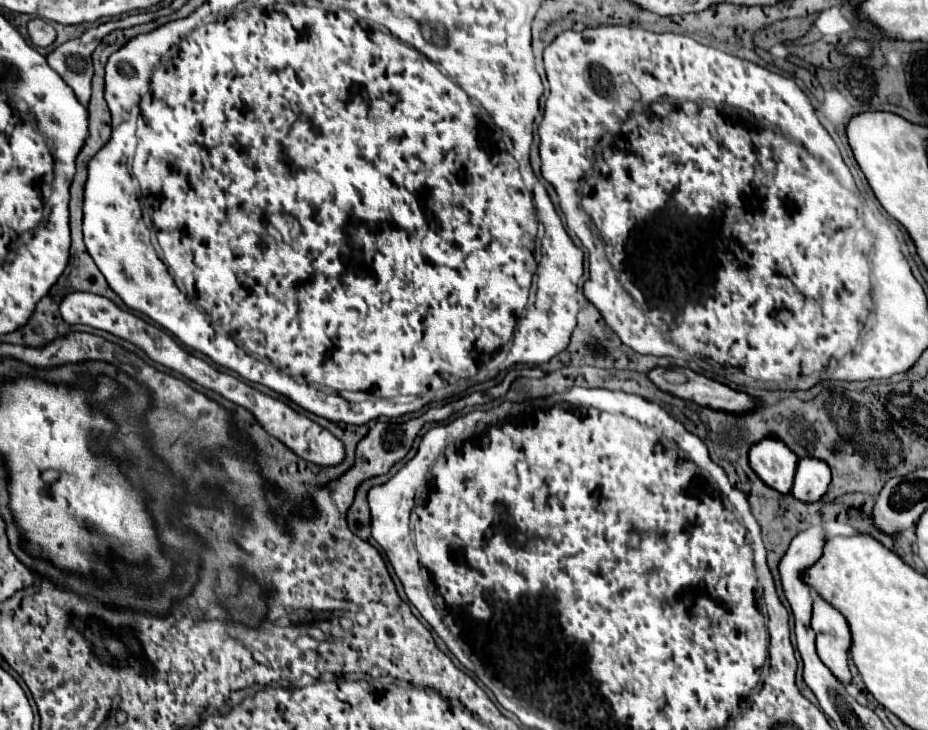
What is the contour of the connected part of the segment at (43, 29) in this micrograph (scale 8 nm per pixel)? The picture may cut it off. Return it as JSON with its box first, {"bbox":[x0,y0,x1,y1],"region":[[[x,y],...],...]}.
{"bbox":[28,18,56,46],"region":[[[34,18],[28,22],[28,34],[30,34],[30,40],[34,46],[50,46],[56,38],[56,30],[52,28],[52,24],[48,24],[40,18]]]}

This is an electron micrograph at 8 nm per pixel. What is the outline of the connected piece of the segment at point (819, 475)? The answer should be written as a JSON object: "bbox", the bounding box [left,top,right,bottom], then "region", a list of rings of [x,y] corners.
{"bbox":[792,458,832,502],"region":[[[802,458],[796,468],[792,494],[802,502],[816,502],[826,492],[832,480],[830,466],[818,458]]]}

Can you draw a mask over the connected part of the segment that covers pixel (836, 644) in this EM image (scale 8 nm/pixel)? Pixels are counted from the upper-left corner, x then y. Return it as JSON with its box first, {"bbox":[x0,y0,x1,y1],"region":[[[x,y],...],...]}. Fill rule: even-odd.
{"bbox":[812,598,852,686],"region":[[[816,598],[812,610],[812,630],[816,632],[818,656],[830,668],[830,672],[848,686],[852,682],[852,676],[848,670],[850,630],[846,618],[828,602]]]}

